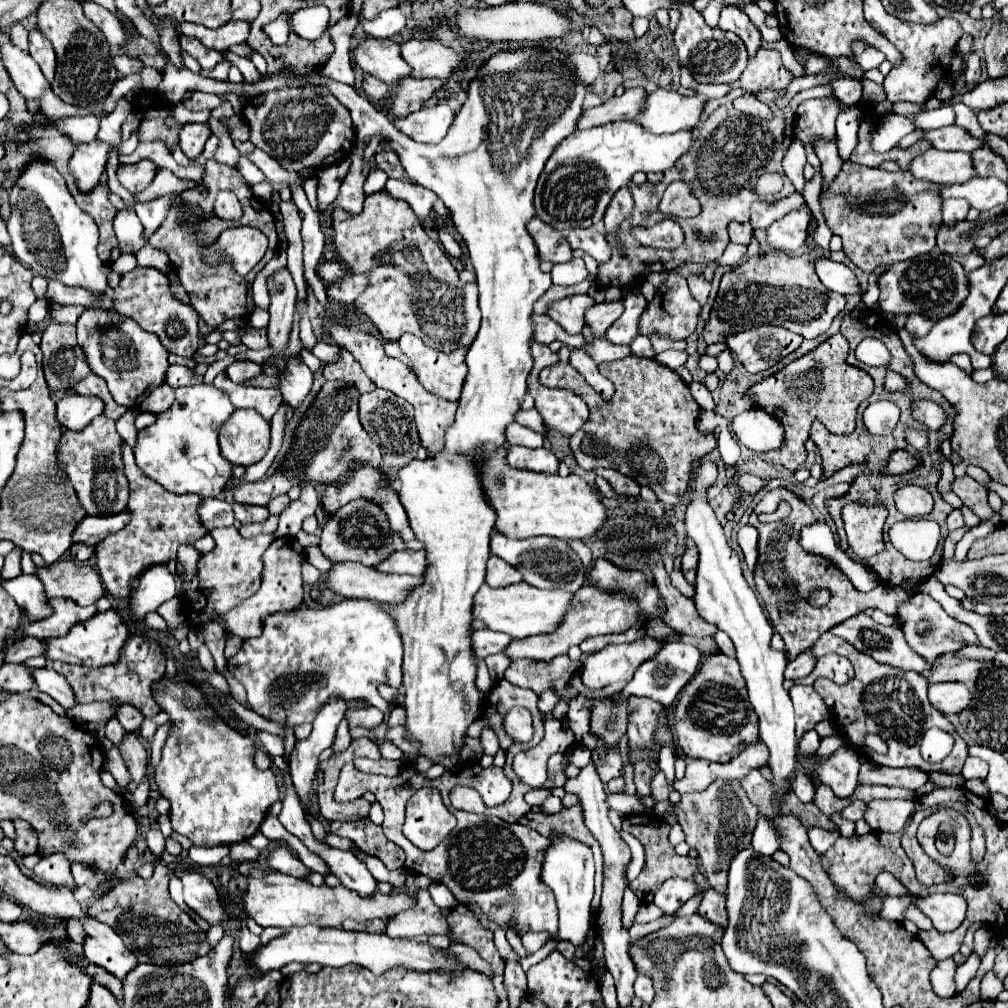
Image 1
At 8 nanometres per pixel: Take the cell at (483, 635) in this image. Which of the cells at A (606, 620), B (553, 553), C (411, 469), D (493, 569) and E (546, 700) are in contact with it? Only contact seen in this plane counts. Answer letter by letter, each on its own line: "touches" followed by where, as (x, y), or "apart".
A: touches (507, 645)
B: apart
C: touches (470, 644)
D: apart
E: apart

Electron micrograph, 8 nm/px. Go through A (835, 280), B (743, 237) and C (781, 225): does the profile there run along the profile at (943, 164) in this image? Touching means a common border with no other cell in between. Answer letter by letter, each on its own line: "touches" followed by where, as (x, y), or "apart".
A: apart
B: apart
C: apart

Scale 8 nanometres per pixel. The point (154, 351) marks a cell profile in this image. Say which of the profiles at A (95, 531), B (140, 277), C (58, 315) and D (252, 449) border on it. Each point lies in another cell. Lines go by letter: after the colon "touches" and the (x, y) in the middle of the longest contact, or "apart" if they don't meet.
A: apart
B: touches (142, 328)
C: touches (79, 316)
D: apart

